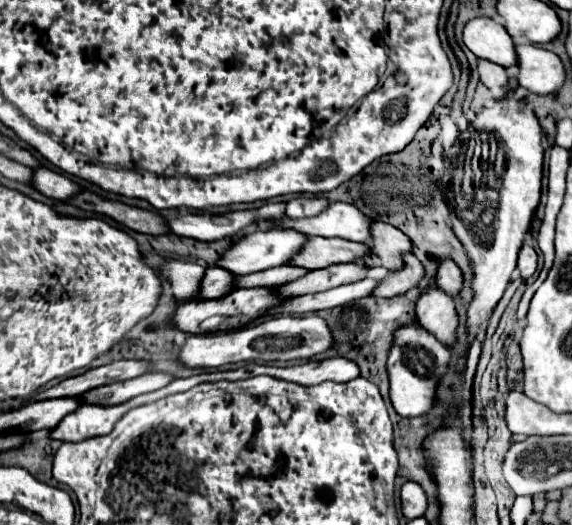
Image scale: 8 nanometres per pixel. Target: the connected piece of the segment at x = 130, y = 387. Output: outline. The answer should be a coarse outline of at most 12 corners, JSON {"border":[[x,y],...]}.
{"border":[[146,373],[96,387],[86,403],[124,403],[166,387],[170,373]]}

